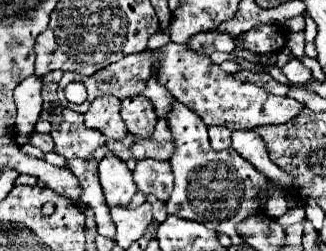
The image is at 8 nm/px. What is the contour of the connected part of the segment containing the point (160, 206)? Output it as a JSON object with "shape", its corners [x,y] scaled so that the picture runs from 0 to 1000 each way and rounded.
{"shape":[[[457,777],[457,785],[451,785],[451,801],[469,817],[469,873],[475,873],[482,888],[500,888],[500,880],[512,873],[506,809],[500,809],[500,801],[488,801],[488,793],[475,793],[469,777]]]}

